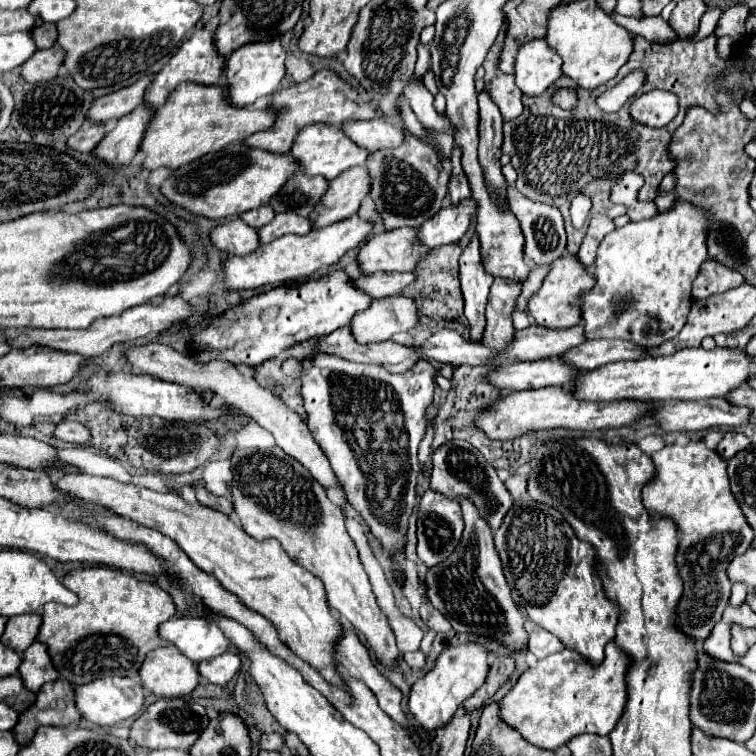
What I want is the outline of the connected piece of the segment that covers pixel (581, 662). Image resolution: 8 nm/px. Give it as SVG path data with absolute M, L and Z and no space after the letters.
M614 640L606 646L606 656L598 666L588 664L588 660L574 650L552 654L540 660L536 668L528 668L516 686L506 694L506 698L500 702L502 720L522 732L528 742L544 750L554 750L574 736L586 732L606 736L618 724L628 700L628 662L630 656L616 648Z

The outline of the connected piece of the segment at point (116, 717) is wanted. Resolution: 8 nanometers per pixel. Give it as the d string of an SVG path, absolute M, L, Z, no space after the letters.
M104 676L94 680L92 684L76 686L76 706L86 720L96 726L116 726L128 718L134 718L142 712L146 700L144 686L138 678L122 678L122 676Z

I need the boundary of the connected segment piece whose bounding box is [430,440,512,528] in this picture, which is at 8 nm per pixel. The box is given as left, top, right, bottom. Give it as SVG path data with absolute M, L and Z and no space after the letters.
M452 440L452 442L444 444L444 448L438 448L434 452L432 462L434 462L434 468L432 468L432 474L430 474L430 488L434 492L440 492L450 500L460 500L460 498L470 500L478 508L480 516L492 528L500 526L502 516L512 506L512 496L506 490L504 482L500 482L500 478L496 476L494 466L470 442Z

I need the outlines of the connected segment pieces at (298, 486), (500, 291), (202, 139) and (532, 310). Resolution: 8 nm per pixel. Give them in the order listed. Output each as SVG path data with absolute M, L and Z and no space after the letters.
M238 448L232 456L232 466L234 512L244 530L256 540L276 538L296 564L320 578L326 588L328 604L366 636L366 642L374 650L380 664L394 668L400 656L394 632L388 618L376 604L376 596L358 558L354 540L346 532L342 510L328 500L326 490L312 480L312 474L298 460L292 460L292 456L280 452L280 448L262 452Z
M494 278L486 306L486 328L482 340L488 340L488 344L496 344L496 348L512 340L512 310L516 308L516 298L520 296L520 290L522 282L518 280Z
M178 84L164 106L160 106L150 118L144 138L140 142L140 150L146 154L142 168L170 168L176 170L192 160L198 160L204 154L216 152L230 142L242 142L254 132L268 130L274 124L274 110L248 110L248 108L232 108L232 104L224 104L224 92L220 86L200 86L200 84Z
M566 254L552 262L552 272L544 278L544 284L536 294L530 296L526 312L536 320L538 326L544 328L572 328L580 322L580 308L576 310L576 304L580 304L580 292L588 290L594 284L592 274L586 272L586 268L578 262L578 258Z

